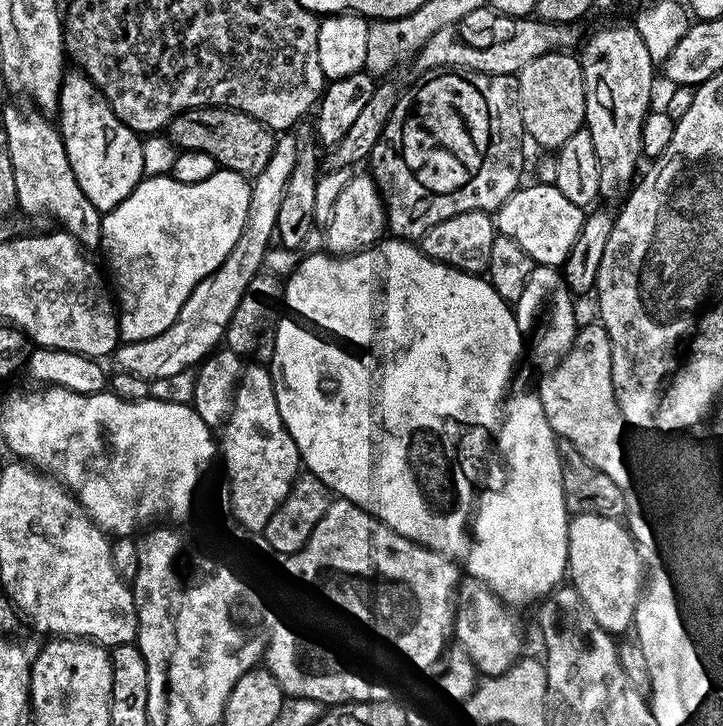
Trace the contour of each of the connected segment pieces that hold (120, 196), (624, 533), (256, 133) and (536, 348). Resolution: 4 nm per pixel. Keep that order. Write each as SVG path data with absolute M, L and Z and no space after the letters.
M79 70L65 71L60 81L59 116L66 158L70 158L70 170L74 170L78 186L82 186L82 194L86 194L102 214L117 208L145 179L141 137L116 117L92 79Z
M598 514L573 515L568 521L568 570L570 584L580 595L583 611L594 614L594 622L602 630L619 634L633 627L636 607L646 567L640 561L641 549L620 520L602 518Z
M191 108L178 114L170 121L166 129L168 140L177 149L193 148L210 154L220 168L229 168L244 176L254 178L270 162L274 133L262 122L250 114L236 108Z
M536 266L526 278L522 294L514 302L518 330L527 342L530 356L532 352L532 358L541 367L541 371L552 369L572 348L576 339L578 323L572 300L573 293L569 292L563 275L557 269Z

